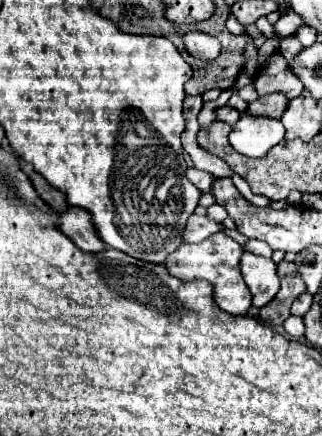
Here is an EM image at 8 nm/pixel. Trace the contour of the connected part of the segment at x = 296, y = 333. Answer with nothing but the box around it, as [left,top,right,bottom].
[283,316,305,340]

